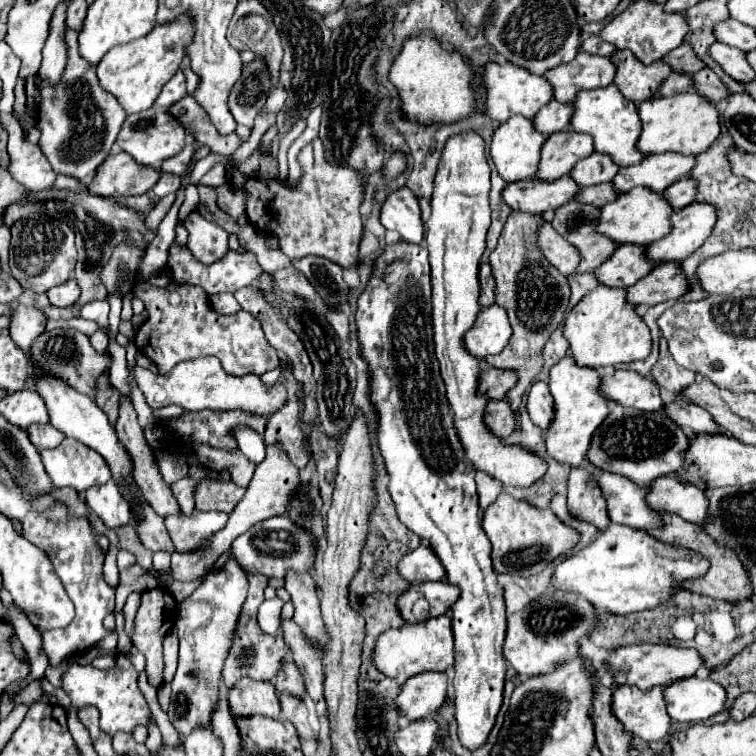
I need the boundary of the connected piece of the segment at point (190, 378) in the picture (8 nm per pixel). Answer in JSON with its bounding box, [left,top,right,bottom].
[135,356,287,418]

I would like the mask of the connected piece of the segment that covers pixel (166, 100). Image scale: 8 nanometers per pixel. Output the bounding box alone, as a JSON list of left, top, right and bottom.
[155,70,187,110]

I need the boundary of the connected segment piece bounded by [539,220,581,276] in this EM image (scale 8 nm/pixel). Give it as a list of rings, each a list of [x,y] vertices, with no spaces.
[[[549,220],[543,222],[541,236],[539,236],[539,244],[541,244],[545,256],[549,258],[549,262],[555,264],[555,268],[557,268],[563,276],[571,276],[571,274],[577,270],[577,266],[579,266],[579,262],[581,262],[579,250],[577,250],[573,244],[569,244],[563,236],[559,236],[559,234],[553,230],[553,226],[551,226]]]

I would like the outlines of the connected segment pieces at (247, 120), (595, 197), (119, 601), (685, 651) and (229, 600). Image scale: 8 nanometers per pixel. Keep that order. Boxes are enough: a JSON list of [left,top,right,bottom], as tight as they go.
[[229,56,271,128],[577,182,619,206],[114,566,157,612],[609,644,705,690],[169,566,247,736]]

